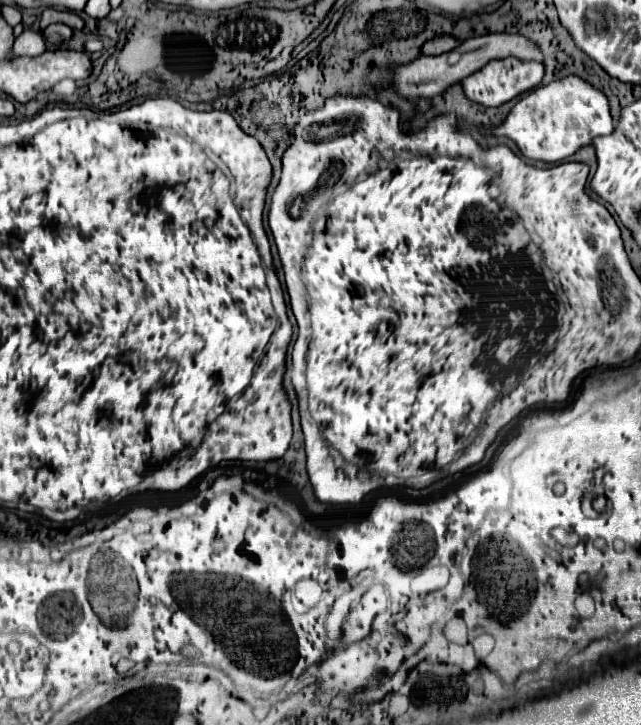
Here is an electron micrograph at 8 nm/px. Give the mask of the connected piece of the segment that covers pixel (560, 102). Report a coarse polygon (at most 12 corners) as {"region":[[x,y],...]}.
{"region":[[583,79],[537,87],[493,135],[553,163],[609,135],[607,97]]}

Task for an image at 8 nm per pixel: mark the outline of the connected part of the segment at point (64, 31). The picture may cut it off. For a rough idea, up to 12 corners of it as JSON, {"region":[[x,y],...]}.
{"region":[[57,23],[43,31],[49,43],[71,39],[71,27]]}

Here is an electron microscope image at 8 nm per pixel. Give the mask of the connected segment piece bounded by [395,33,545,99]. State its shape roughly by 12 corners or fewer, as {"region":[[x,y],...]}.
{"region":[[491,33],[397,69],[405,97],[435,97],[491,59],[545,61],[525,35]]}

